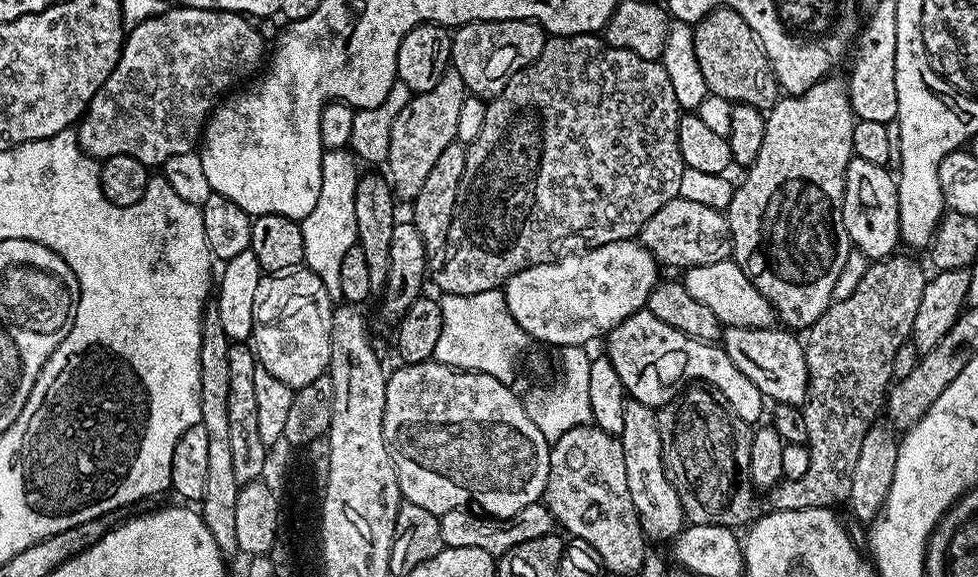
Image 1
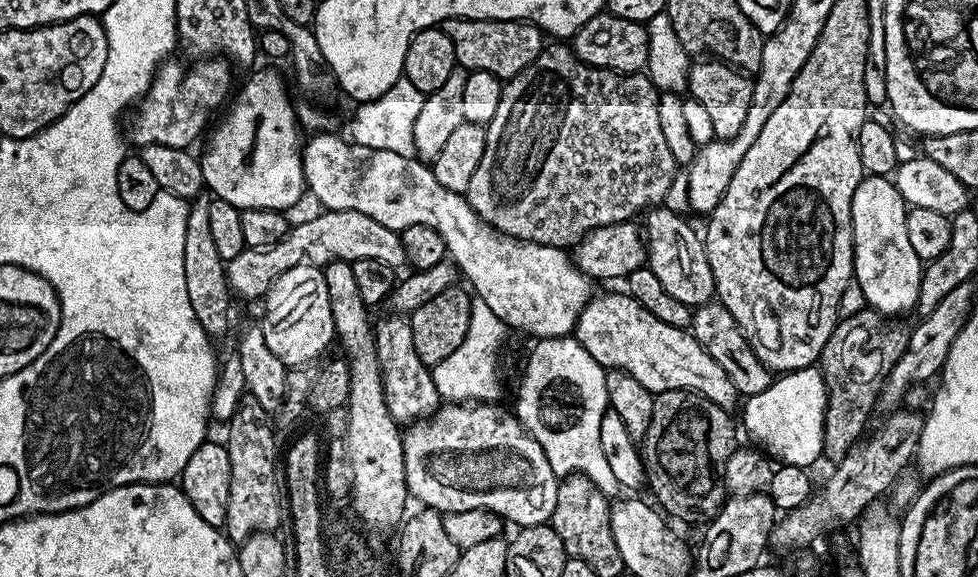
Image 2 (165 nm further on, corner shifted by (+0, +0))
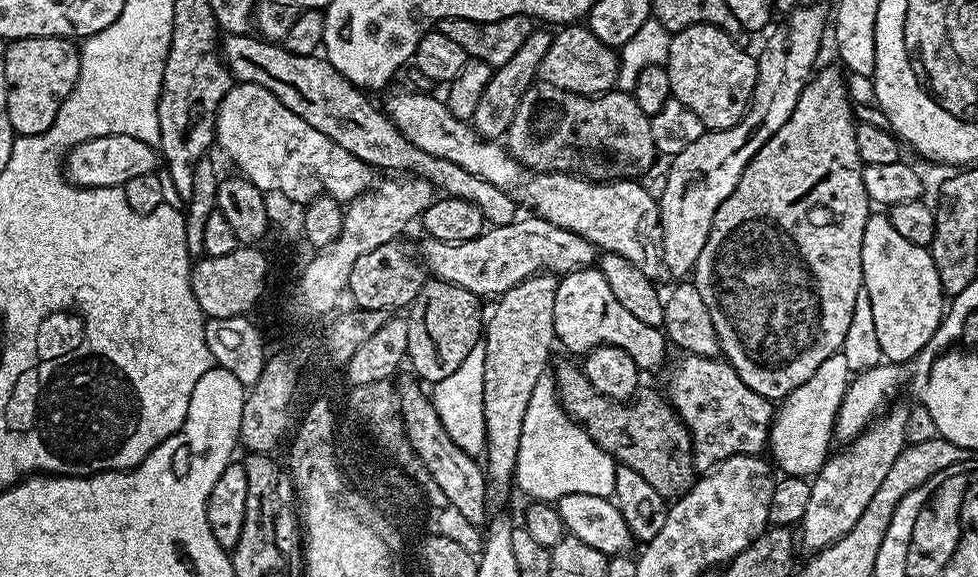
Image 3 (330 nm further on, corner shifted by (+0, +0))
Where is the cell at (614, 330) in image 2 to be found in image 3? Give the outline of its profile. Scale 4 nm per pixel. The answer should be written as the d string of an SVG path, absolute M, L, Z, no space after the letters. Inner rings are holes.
M599 267L579 268L573 272L565 272L559 277L559 281L560 285L554 294L554 334L559 347L562 346L568 351L565 353L576 354L572 352L580 352L579 354L587 354L593 348L609 344L626 350L626 354L630 354L630 358L634 358L634 362L641 368L641 371L648 372L663 362L666 356L666 346L668 347L663 331L648 326L646 322L638 322L638 318L634 318L634 314L630 314L630 310L625 310L622 302L618 302L618 298L614 298L606 278L602 278Z

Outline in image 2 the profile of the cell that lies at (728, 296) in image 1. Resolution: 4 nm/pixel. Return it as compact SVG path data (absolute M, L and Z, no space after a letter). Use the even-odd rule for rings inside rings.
M665 206L651 209L646 219L646 264L654 274L658 274L658 282L662 282L662 286L666 286L668 293L678 298L678 302L693 306L709 303L715 297L716 283L701 233L695 232L681 213L672 212Z

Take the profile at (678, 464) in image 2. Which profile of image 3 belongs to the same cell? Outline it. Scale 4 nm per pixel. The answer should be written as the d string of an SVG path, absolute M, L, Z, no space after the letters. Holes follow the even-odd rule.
M564 359L568 360L555 361L554 375L560 404L568 415L588 431L590 438L594 438L598 447L606 450L617 465L634 470L634 474L642 474L658 494L666 498L687 494L698 479L698 469L692 458L692 435L667 395L644 386L627 402L611 400L590 386L583 367L572 361L575 359Z

